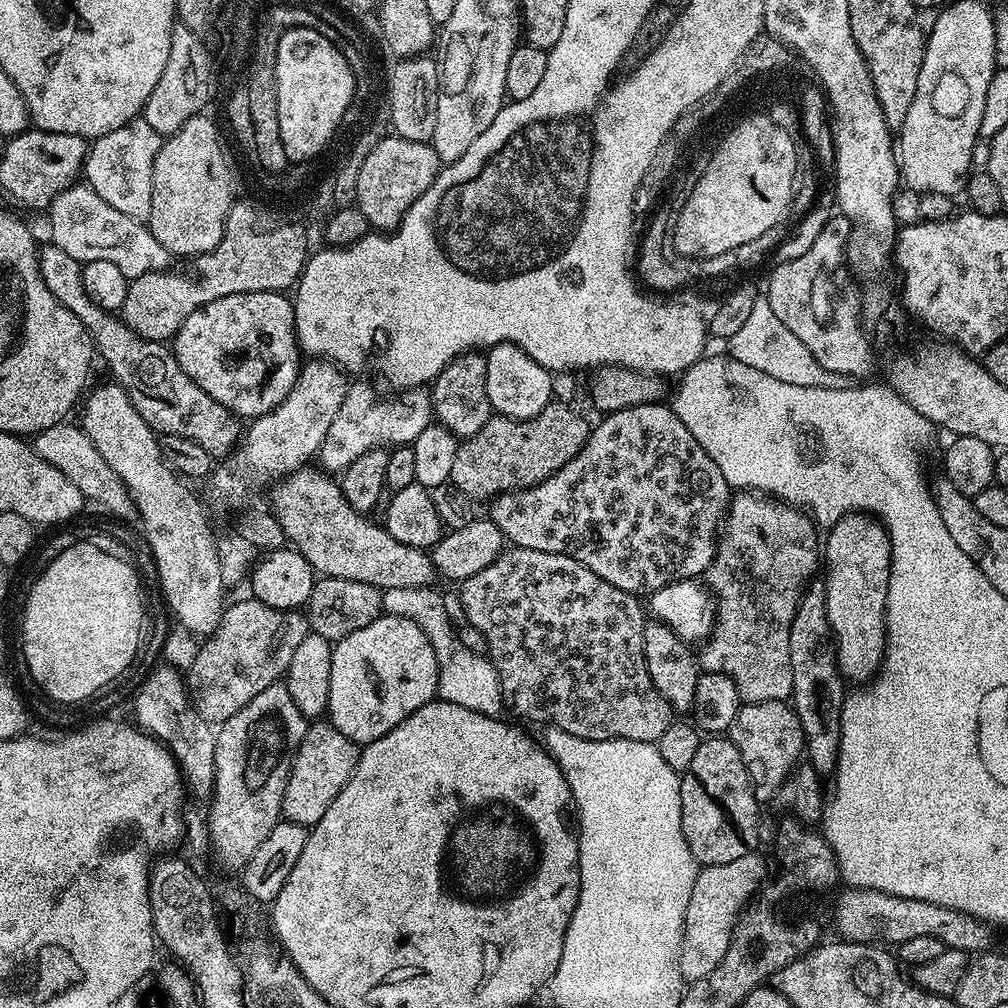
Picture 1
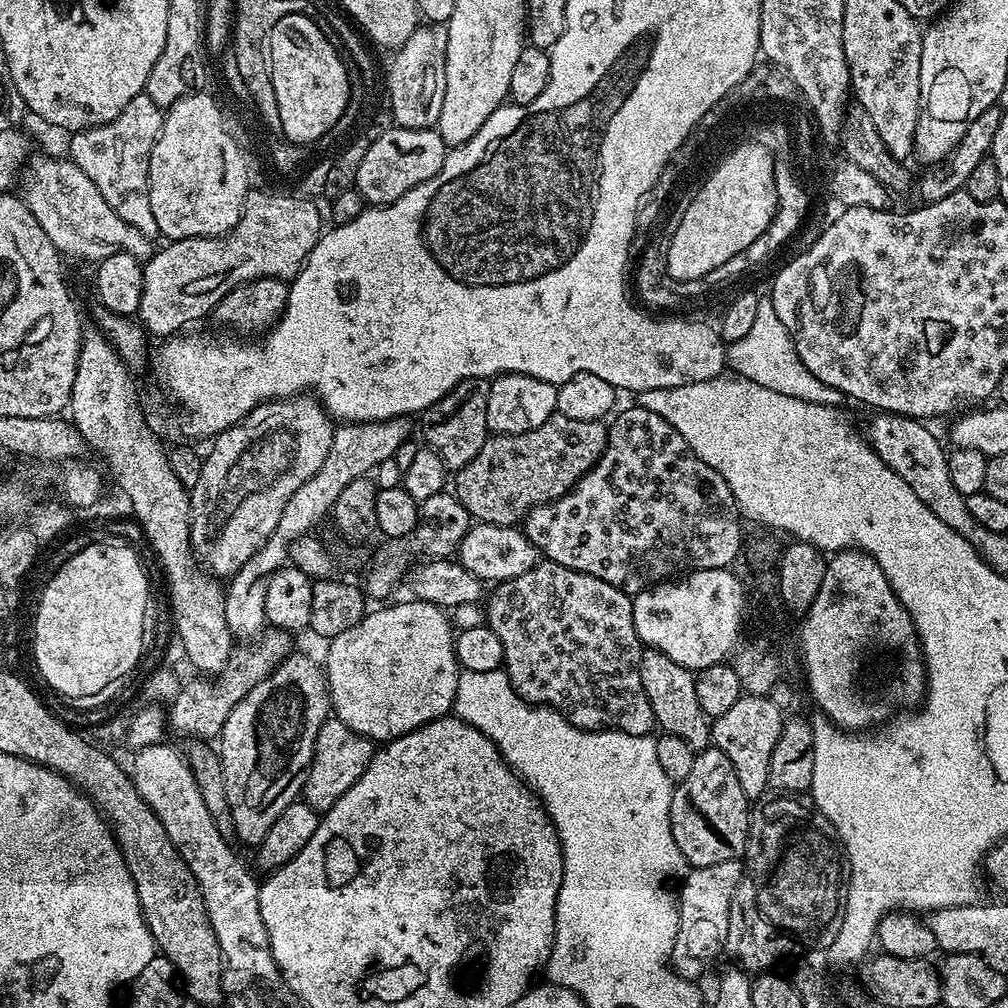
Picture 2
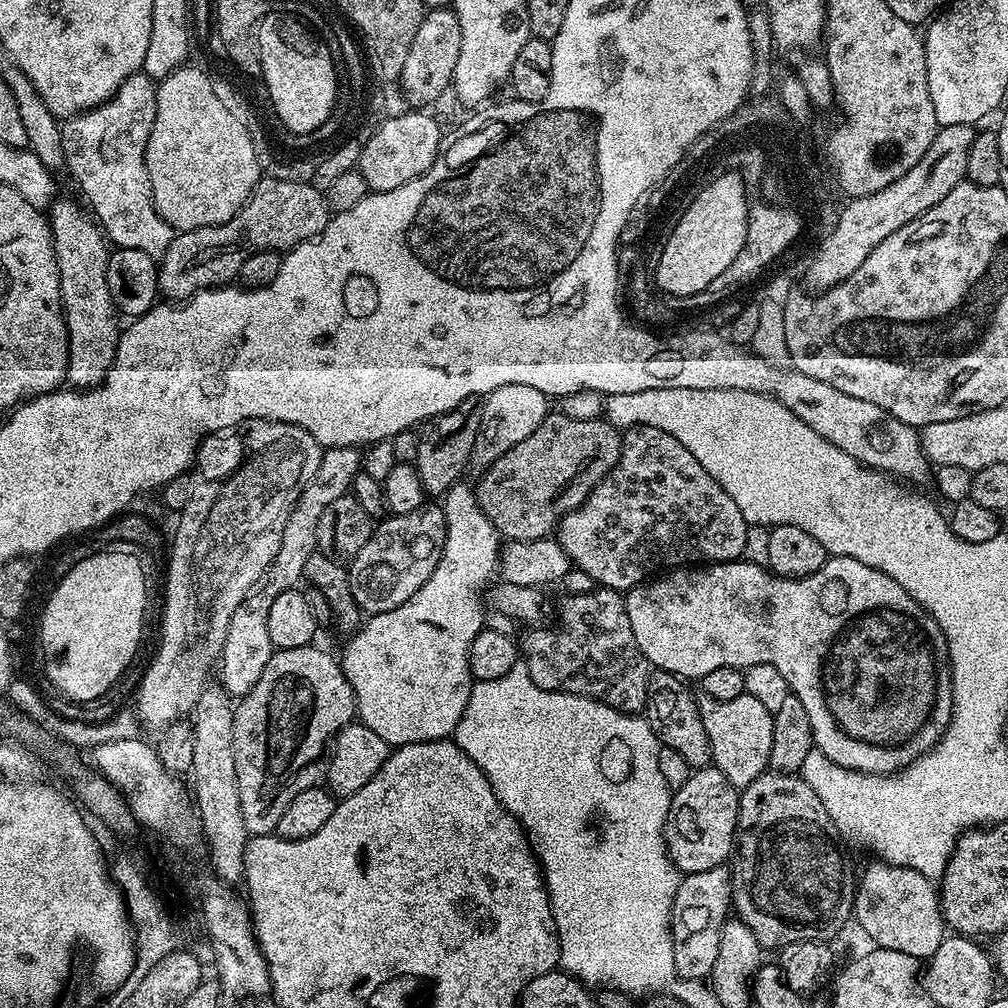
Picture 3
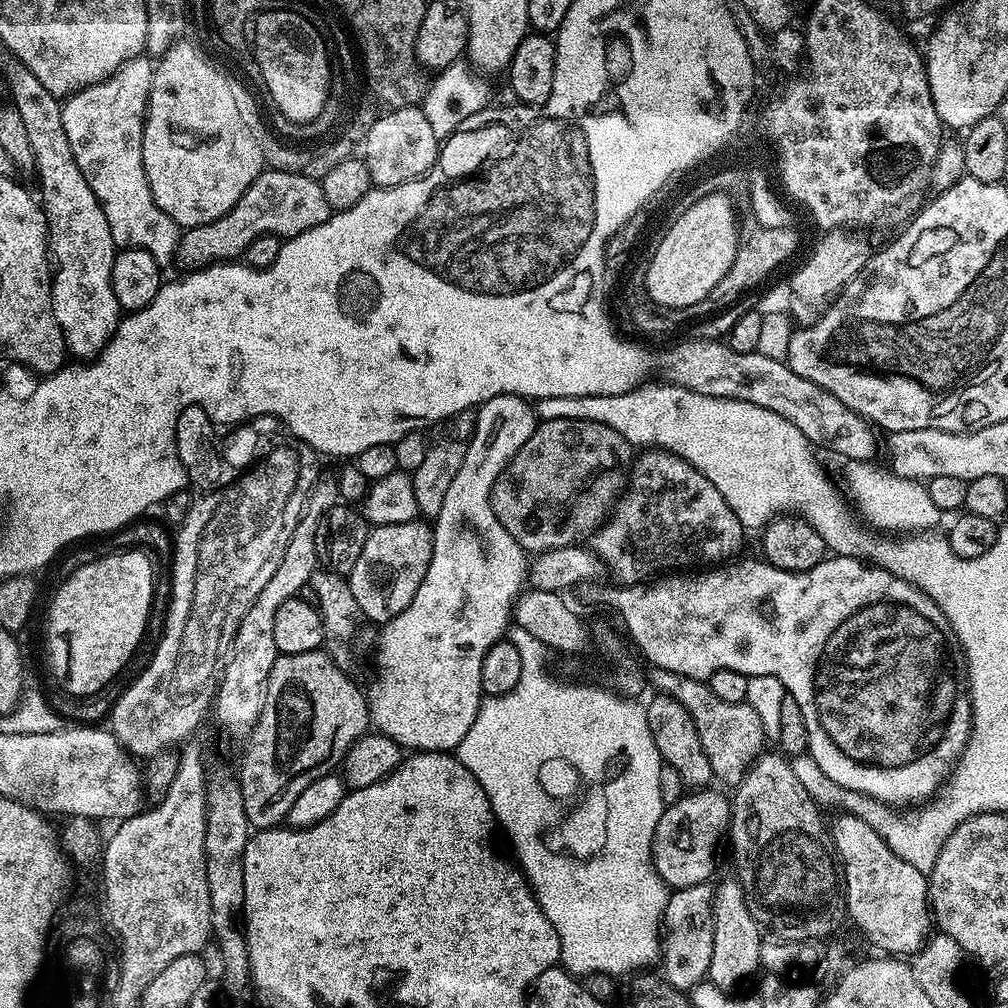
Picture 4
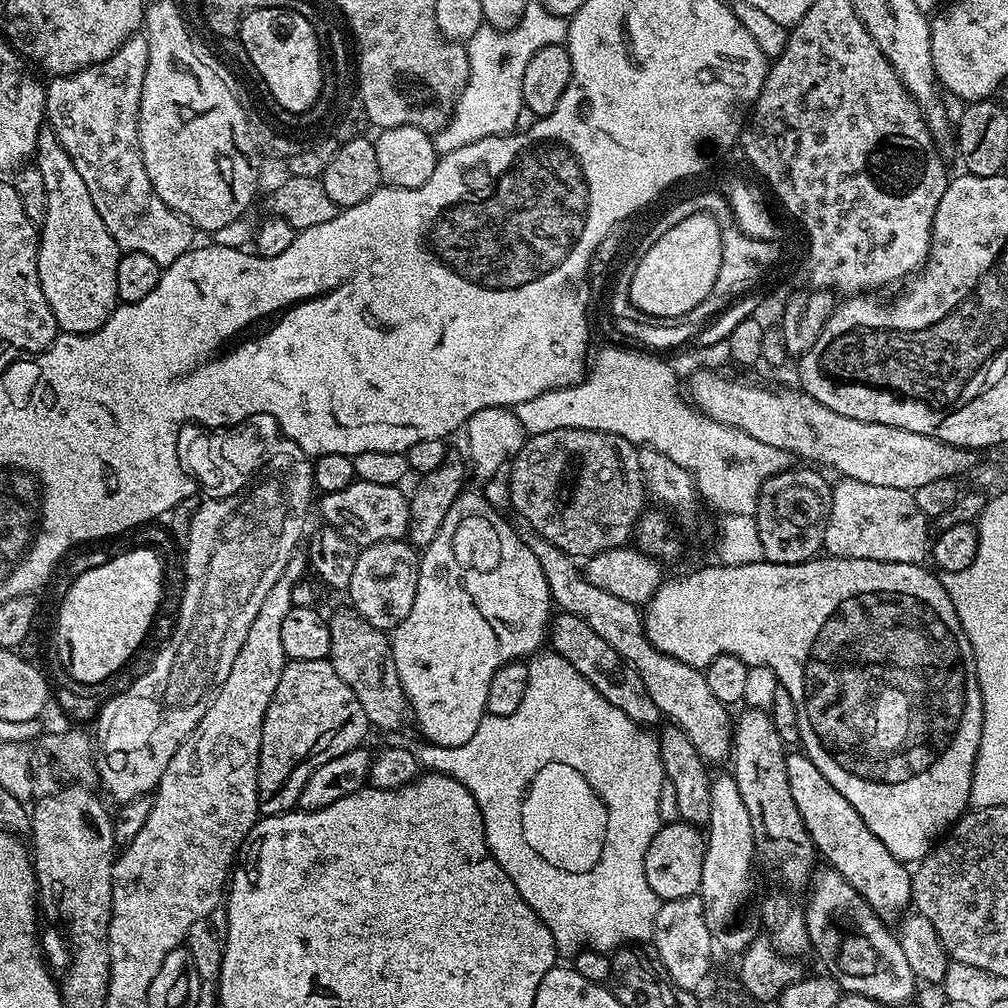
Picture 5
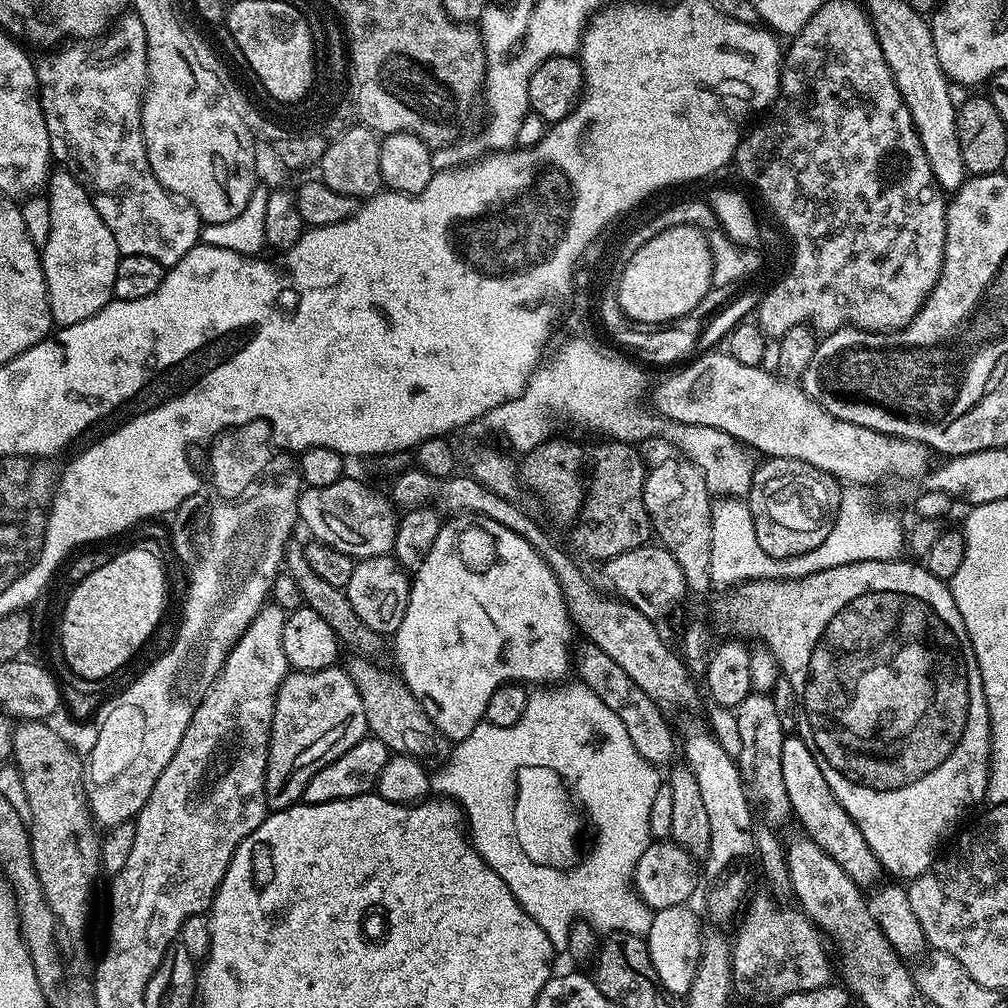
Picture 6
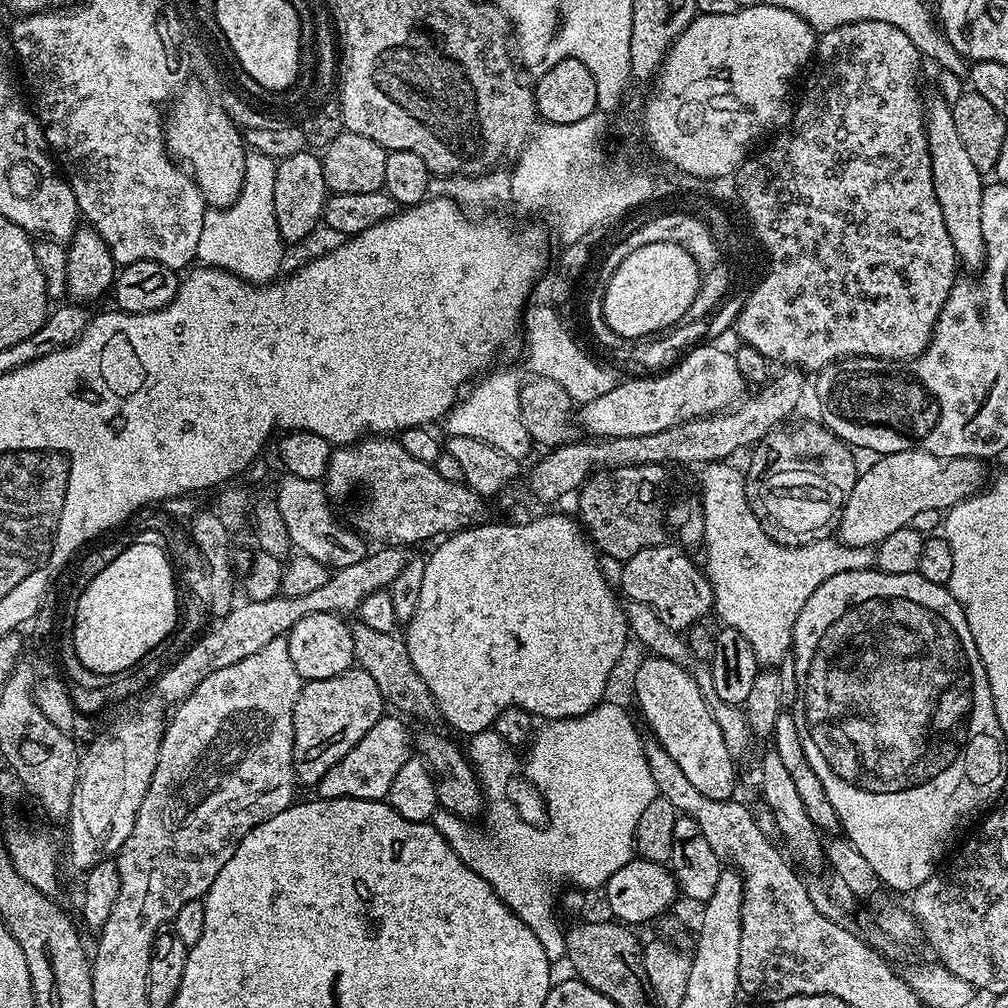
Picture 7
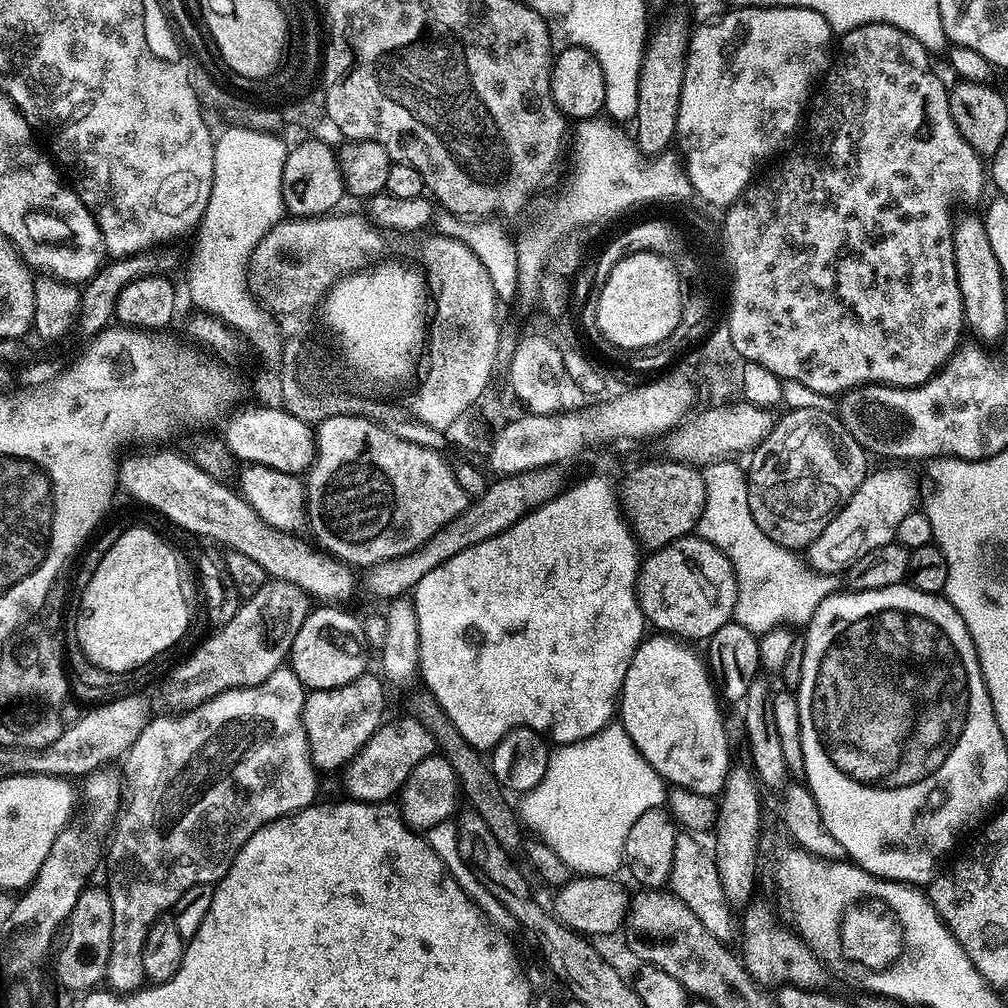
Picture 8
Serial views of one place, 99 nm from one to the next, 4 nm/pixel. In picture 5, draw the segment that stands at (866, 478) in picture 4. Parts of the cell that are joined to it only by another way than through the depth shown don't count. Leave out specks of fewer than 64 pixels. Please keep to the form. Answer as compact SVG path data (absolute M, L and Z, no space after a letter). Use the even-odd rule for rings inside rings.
M848 477L838 482L832 488L831 510L824 528L823 551L827 555L903 564L920 564L929 559L930 522L917 508L910 490L873 486Z

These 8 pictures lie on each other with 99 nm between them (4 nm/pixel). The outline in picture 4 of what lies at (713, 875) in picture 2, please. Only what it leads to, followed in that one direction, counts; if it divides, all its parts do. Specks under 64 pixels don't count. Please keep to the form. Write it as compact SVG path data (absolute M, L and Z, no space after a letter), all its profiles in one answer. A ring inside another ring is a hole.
M711 883L677 888L668 897L662 921L662 964L664 979L681 990L695 989L707 977L710 958L714 954L714 922L712 921Z

